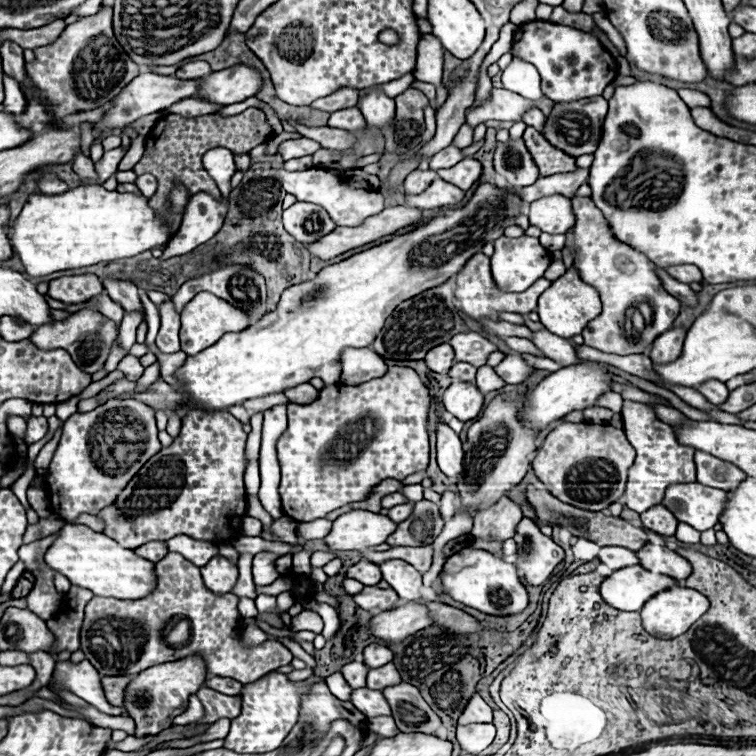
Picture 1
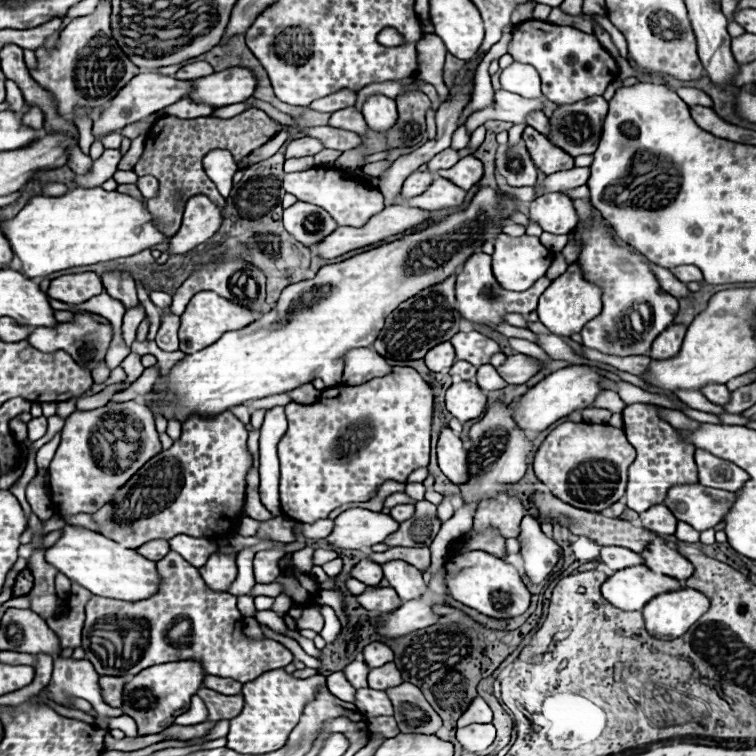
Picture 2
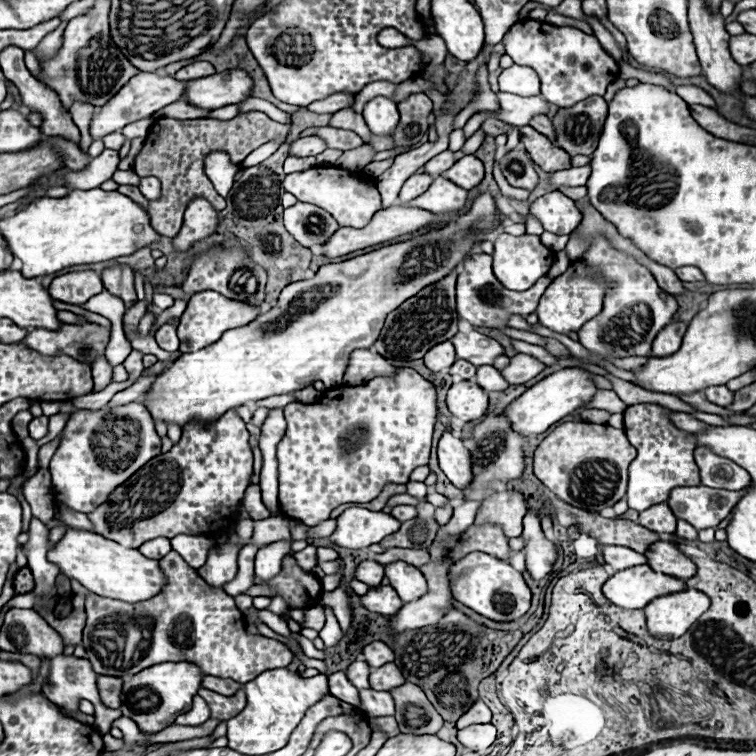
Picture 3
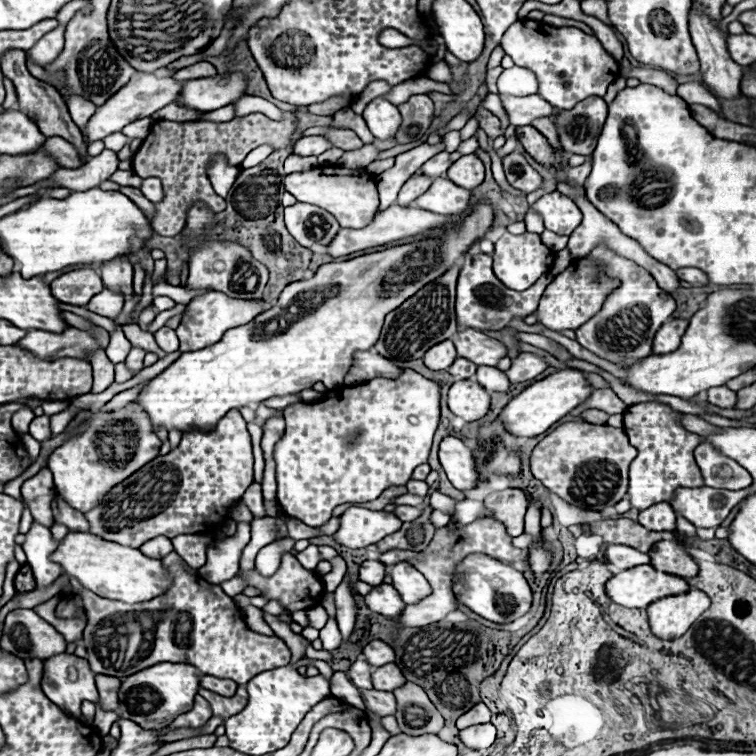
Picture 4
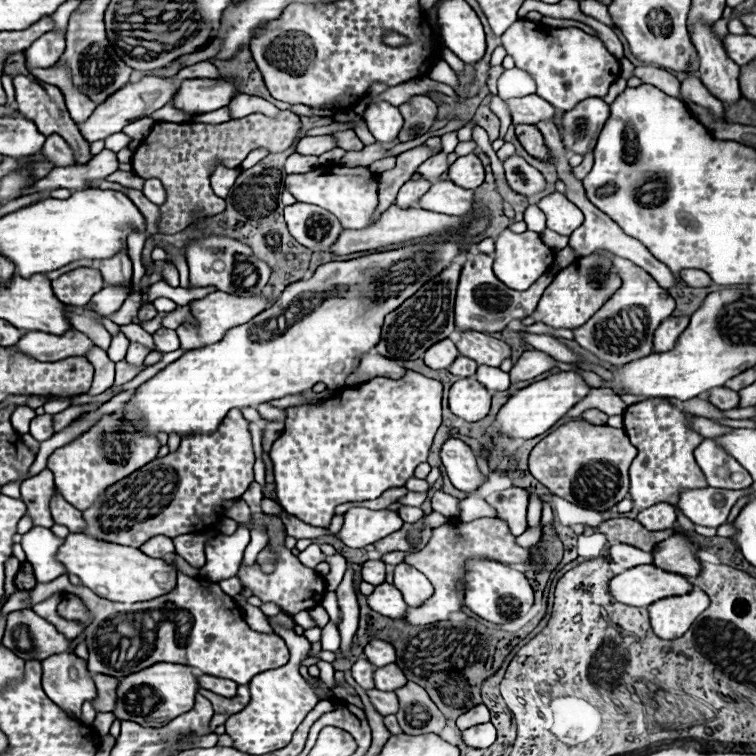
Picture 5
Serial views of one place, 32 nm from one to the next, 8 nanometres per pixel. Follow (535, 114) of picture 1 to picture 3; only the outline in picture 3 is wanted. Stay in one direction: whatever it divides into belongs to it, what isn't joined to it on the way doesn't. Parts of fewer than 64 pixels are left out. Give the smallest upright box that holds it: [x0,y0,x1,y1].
[530,114,554,142]

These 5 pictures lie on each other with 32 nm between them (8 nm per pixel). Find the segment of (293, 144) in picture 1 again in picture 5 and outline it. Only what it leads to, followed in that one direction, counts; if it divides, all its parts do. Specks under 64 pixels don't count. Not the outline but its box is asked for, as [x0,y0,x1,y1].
[296,136,336,156]

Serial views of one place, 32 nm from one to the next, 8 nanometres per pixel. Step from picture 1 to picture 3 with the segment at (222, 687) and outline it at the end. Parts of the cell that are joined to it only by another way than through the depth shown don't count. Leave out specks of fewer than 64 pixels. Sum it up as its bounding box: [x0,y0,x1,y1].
[202,676,242,696]

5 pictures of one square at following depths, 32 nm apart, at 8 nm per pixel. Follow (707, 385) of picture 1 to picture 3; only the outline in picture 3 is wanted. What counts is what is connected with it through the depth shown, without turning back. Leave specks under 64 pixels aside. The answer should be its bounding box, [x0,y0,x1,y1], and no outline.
[704,386,734,406]

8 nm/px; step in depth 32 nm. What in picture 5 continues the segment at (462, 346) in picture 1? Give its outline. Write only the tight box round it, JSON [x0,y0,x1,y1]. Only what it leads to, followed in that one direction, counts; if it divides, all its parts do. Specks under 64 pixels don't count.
[456,330,510,366]

